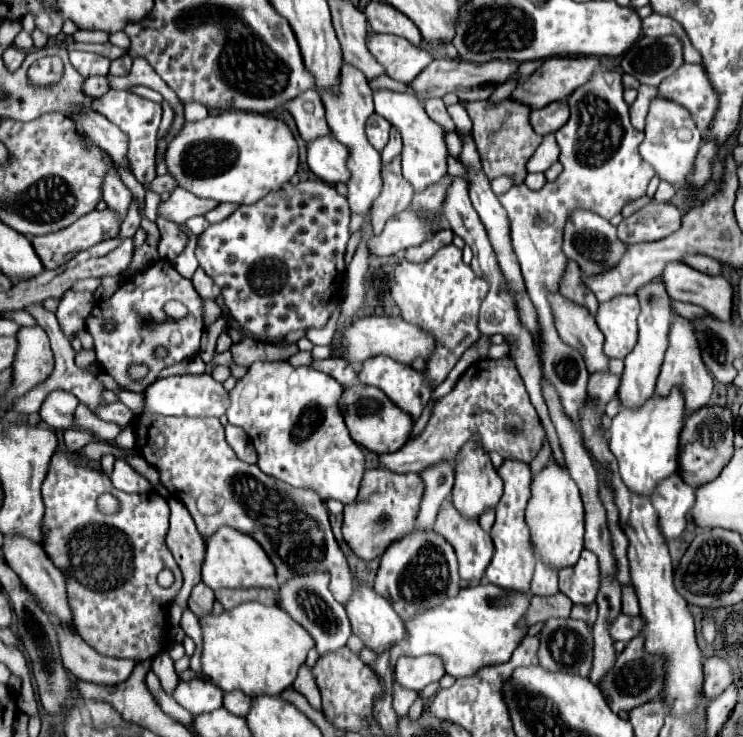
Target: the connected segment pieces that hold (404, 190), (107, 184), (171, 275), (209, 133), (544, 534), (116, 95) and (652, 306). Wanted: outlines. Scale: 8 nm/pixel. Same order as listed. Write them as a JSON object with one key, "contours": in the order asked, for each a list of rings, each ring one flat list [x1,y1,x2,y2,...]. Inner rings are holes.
{"contours":[[[395,156,389,164,381,166,381,180,381,194,373,200,369,210,369,220,375,234,381,232,391,216,407,210,413,198,413,186,401,174,401,156]],[[111,166,107,170,107,174,103,176,103,186,101,188,103,188,103,200,107,202,107,206,117,210,119,216,127,216,129,202,131,202,133,194,129,192,129,188,119,178,117,166]],[[157,260,149,264,145,270,137,272,131,280,123,282,121,288,107,300,95,302,91,314,87,316,87,332,93,336,95,342,95,354,99,366,111,374,119,386,143,392,149,384,157,380,157,374,173,366,185,358,191,358,199,354,199,340,203,336,203,300,197,296,191,280,185,280,169,260],[169,300,177,300,187,306,185,318,171,318,163,312,163,304],[113,322,113,330,105,330,105,324],[157,346,165,346,169,350,169,356,165,360,157,360,153,356,153,350],[135,364,145,364,149,368,147,376,141,380,133,380,129,376,129,368]],[[225,110,201,122,187,122,167,146,167,168,181,188,217,202,255,204,269,192,283,188,297,172,299,148,283,120]],[[553,458,533,476,531,482,531,496,527,502,527,510,525,510,525,518,527,524,531,528,533,534,533,546,535,546,535,554,539,560,543,560,545,564,553,566,555,570,565,568,565,566,573,566,579,560,579,554,583,550,583,502,579,496,579,488,575,484,575,480,569,476,569,470,561,464,557,464]],[[111,90,95,102,95,110,103,114,107,120,117,124,129,136,129,160,131,172,141,184,147,184,155,176,155,152,157,152,157,130,161,122,161,104,155,104,147,98,141,98,133,92]],[[657,276,653,280,649,280,647,284,643,284,637,292,639,304,641,304,641,312,639,312,639,340,637,340,637,348,633,348,633,352,629,352,629,356,625,358,625,372,621,376,621,388,619,388,619,400,623,402,625,408,637,408,641,406,649,396,653,396,655,392,655,380,659,376,659,368,663,364,663,354,667,350,667,332,669,332,669,324,671,324,671,298,667,294,665,282]]]}

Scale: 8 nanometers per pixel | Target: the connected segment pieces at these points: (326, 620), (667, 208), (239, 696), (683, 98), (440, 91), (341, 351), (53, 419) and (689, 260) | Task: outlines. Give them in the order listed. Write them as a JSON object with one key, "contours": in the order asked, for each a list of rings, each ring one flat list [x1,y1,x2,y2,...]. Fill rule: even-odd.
{"contours":[[[315,572,307,576,295,576,289,578,279,586,279,606,285,610,295,622,299,622,315,640,317,654,325,656,331,652,337,652,343,648,351,636,351,624,345,612,345,606,339,604,333,594,329,592,329,574,327,572]],[[651,202,637,210,635,214,631,214,629,218,623,218,617,230,625,244,653,242,679,230,681,218,683,212,673,204]],[[239,690,223,692,223,696,225,696,225,708,229,712,233,712,235,716,241,716,241,718,245,718,249,714,249,710,253,706,253,698,251,696,247,696,247,694,239,692]],[[685,62,673,76,659,84,659,94,685,104,701,132,709,128,713,116,717,114,717,92,713,90,703,66,699,64]],[[439,58,433,60,413,82,409,82,409,88,413,90,415,98,425,102,429,98,435,96,445,96,447,92,455,92,459,96,459,100,487,100,491,96,491,92,505,82,513,72,517,70,517,64,513,62,505,62,505,60,491,60,485,64,469,64,465,60,449,60,449,58]],[[391,316,355,318,353,324,347,326,345,330,337,330,331,340,333,356,339,356,351,364,361,364,367,358,373,358,379,354,385,354,403,364,411,364,415,356,427,358,433,352,433,348,435,348,435,340,429,334,419,332,417,326,407,324,403,318,391,318]],[[55,390,45,398,39,414,51,428,67,430,73,426,73,412,77,404,79,400,73,394,65,390]],[[687,256,685,264,689,264,691,268,703,272,703,274,711,274,711,276,719,276,721,274,721,264,709,256]]]}

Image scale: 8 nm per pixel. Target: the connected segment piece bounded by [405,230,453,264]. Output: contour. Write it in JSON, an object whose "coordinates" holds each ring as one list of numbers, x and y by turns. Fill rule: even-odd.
{"coordinates":[[441,230,439,234,431,236,431,238,425,240,423,244,419,244,419,246,415,246,415,248,409,248,409,250,405,252,405,258,407,258,409,262,415,262,415,264,425,262,425,260,429,260,441,246,451,244,451,242,453,242,453,232,451,232,451,230]]}

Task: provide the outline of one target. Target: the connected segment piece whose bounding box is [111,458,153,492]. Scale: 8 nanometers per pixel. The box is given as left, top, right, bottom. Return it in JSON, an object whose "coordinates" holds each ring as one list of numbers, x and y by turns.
{"coordinates":[[115,458,115,468,113,468,113,474,111,474,111,482,117,490,123,490,123,492,149,492,153,488,143,476,139,476,121,458]]}

